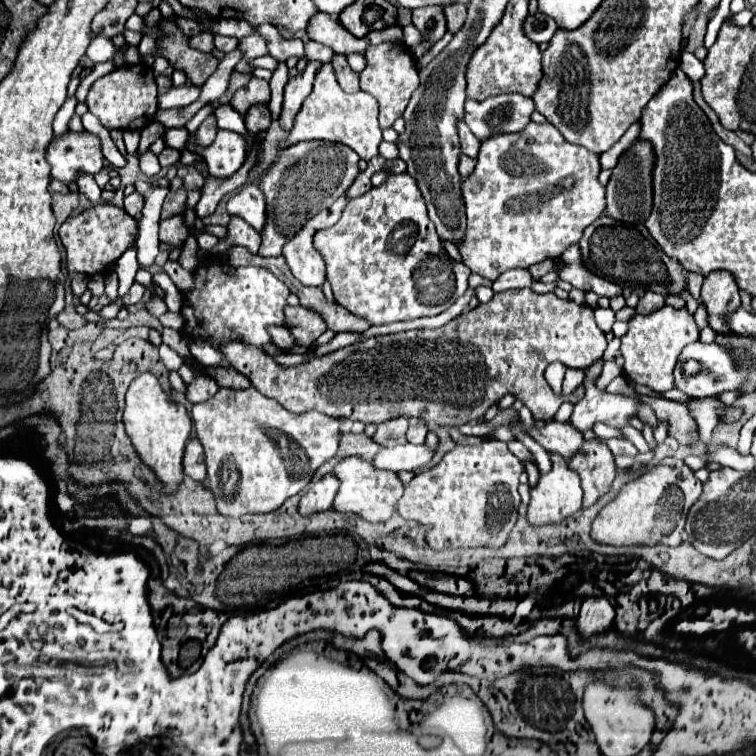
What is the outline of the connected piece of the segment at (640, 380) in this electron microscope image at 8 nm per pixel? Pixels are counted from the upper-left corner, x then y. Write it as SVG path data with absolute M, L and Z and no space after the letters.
M670 305L660 307L648 315L634 315L628 321L628 333L622 337L620 353L624 357L624 375L630 377L636 385L646 385L658 393L674 389L674 367L682 349L700 339L700 329L694 321L694 315L682 307L674 309Z

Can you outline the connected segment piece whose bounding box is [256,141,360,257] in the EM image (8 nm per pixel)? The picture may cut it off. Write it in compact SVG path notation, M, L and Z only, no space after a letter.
M300 141L280 151L280 155L258 175L258 189L266 197L266 225L258 255L276 257L282 247L312 219L320 209L332 205L354 183L360 157L346 145L328 141Z

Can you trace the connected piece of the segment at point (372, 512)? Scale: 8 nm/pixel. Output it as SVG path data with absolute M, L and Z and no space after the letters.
M358 455L340 459L334 467L334 475L342 481L342 485L332 507L340 513L358 513L366 521L386 521L396 511L396 501L404 493L404 485L400 483L398 475L384 469L376 469L370 461Z

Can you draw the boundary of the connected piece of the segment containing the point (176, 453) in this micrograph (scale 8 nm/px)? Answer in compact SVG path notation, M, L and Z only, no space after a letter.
M140 373L128 387L126 409L124 409L126 433L132 439L132 445L140 459L158 475L164 483L164 491L172 493L182 481L182 453L190 437L192 419L184 405L176 405L168 393L164 393L158 377L154 373Z

